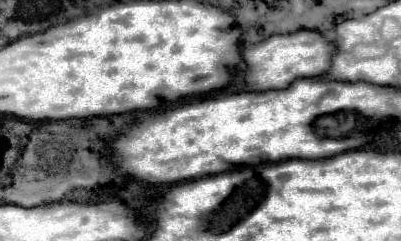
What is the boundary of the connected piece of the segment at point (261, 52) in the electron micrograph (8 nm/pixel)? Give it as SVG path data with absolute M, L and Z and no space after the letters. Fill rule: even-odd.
M298 30L298 32L292 32L292 34L284 34L284 36L274 34L268 40L246 46L242 50L242 56L244 56L246 64L248 64L248 72L246 72L246 76L242 74L242 78L246 78L246 84L248 84L250 90L286 88L286 86L290 86L290 82L294 82L298 78L314 78L314 76L326 74L330 70L330 62L332 62L334 54L336 54L336 46L332 42L328 42L318 30Z

